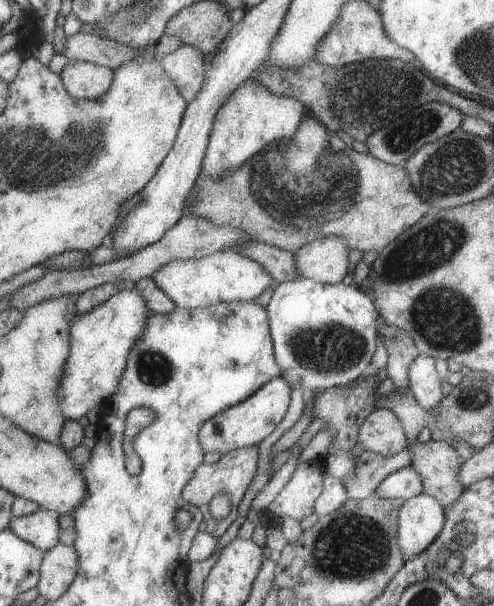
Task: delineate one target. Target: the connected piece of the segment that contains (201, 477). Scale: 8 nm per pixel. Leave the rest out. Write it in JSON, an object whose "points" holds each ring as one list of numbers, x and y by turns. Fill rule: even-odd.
{"points":[[258,446,237,448,222,454,222,456,212,464,201,462,194,469,189,481,183,486,182,498,187,501,187,503,199,508,199,511,202,513,202,520,206,523,204,531,216,539,225,533,227,527,229,527,229,525,235,521,235,517,237,517,237,505,239,505,241,496,245,493,245,489,247,489,247,485,249,485,255,473,257,448],[215,494,227,494,230,499,230,512,220,520,216,520,210,514,208,508,209,500]]}

